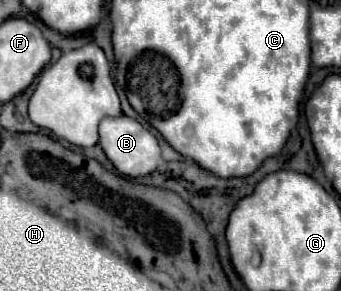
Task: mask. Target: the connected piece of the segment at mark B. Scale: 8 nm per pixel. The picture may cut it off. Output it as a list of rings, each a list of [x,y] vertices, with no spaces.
[[[127,115],[121,117],[105,117],[99,125],[99,145],[103,147],[109,161],[115,169],[125,177],[145,177],[157,169],[161,161],[161,147],[151,131],[147,131],[137,119]]]

